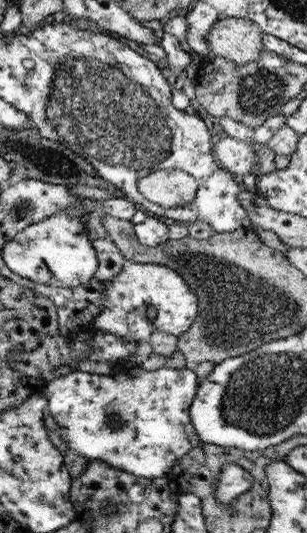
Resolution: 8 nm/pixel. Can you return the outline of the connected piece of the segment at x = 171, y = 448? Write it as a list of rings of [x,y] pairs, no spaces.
[[[138,366],[131,371],[110,376],[75,369],[44,382],[43,390],[50,402],[48,413],[56,421],[56,432],[70,447],[69,450],[82,454],[88,461],[105,461],[126,473],[156,479],[167,477],[180,459],[202,443],[190,416],[191,405],[199,389],[196,378],[197,373],[188,368],[164,367],[148,371]]]

